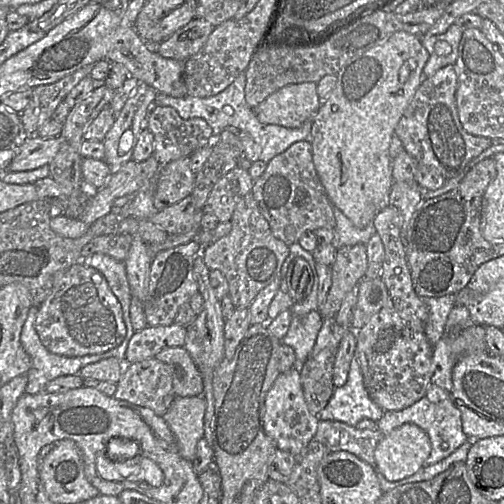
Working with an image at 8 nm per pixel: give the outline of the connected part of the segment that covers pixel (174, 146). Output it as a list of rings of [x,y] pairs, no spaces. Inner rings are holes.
[[[169,106],[153,107],[148,114],[147,129],[154,136],[153,157],[161,166],[190,156],[205,145],[218,143],[217,136],[207,121],[202,118],[183,119],[174,108]]]

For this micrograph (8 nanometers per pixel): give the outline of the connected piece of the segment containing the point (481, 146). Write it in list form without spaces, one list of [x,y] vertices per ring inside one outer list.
[[[452,65],[426,78],[404,111],[394,133],[407,153],[435,169],[447,180],[456,177],[473,158],[493,144],[492,139],[474,136],[463,128],[456,105],[457,87],[458,77]]]

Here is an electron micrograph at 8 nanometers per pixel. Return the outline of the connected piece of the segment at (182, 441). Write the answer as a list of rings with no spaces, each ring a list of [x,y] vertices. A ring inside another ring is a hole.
[[[202,395],[177,398],[162,415],[176,439],[180,454],[190,462],[196,459],[197,443],[204,438],[206,407]]]

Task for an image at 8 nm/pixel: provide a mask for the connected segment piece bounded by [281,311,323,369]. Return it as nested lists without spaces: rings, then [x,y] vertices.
[[[318,311],[304,316],[294,316],[282,344],[292,347],[295,351],[296,365],[300,369],[310,358],[323,318]]]

